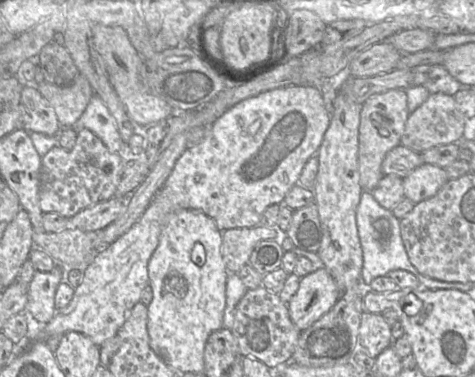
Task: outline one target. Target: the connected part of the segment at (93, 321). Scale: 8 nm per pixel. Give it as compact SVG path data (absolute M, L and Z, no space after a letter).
M287 86L273 89L261 93L257 96L247 98L228 109L222 116L220 116L213 124L209 126L206 136L198 144L187 148L183 152L183 154L175 163L175 166L167 178L165 184L156 194L153 201L143 213L143 215L138 219L138 221L125 234L110 244L106 249L101 251L85 268L82 282L75 288L71 302L65 308L58 309L54 317L48 323L36 323L29 317L27 346L29 343L34 341L46 341L53 335L64 335L67 332L75 331L89 337L93 343L101 347L106 340L114 337L117 334L118 330L123 326L131 309L135 306L136 303L140 301L142 291L146 288L147 285L149 285L148 263L153 252L159 244L161 231L167 224L170 215L180 209L201 210L215 221L217 228L222 232L233 228L252 228L257 226L261 221L265 209L273 204L281 203L289 190L297 184L304 165L310 157L316 155L322 143L324 134L330 124L330 116L331 114L325 106L320 88L314 86Z

